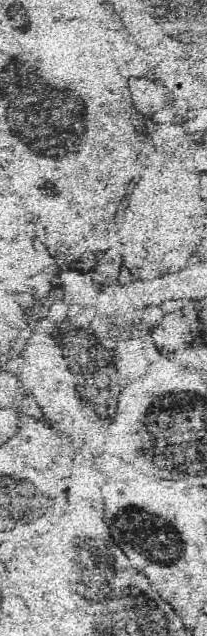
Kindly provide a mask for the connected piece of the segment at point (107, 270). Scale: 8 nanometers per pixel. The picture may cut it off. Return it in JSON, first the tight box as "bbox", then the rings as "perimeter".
{"bbox":[90,247,123,285],"perimeter":[[[111,247],[101,255],[97,265],[93,266],[90,271],[91,277],[99,285],[114,283],[117,280],[117,275],[119,275],[121,265],[123,265],[121,251],[117,247]]]}

